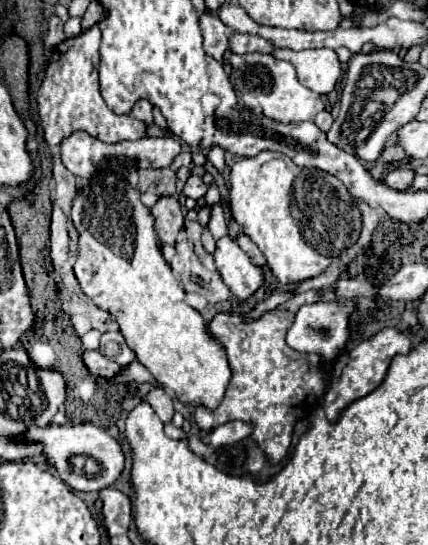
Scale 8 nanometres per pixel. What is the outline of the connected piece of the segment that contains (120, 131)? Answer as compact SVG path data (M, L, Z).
M98 25L74 39L62 41L52 51L42 85L38 89L38 113L48 147L58 147L60 141L74 131L86 131L104 143L120 143L144 137L146 125L142 121L134 119L132 115L116 115L106 107L99 88L98 61L94 59L94 55L99 55L100 47L96 41L100 41Z

